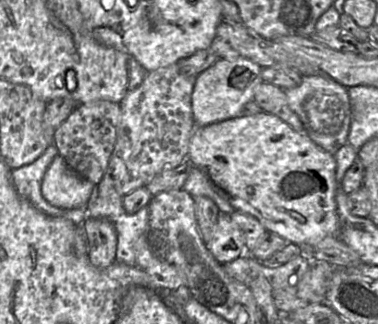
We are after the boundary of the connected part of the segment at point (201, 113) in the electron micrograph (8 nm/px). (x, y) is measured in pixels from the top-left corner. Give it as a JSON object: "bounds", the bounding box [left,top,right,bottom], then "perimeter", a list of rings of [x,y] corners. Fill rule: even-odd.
{"bounds":[191,57,262,127],"perimeter":[[[239,57],[232,60],[217,59],[195,80],[191,105],[195,127],[203,127],[240,115],[243,106],[253,101],[254,89],[262,83],[262,67],[249,59]]]}

